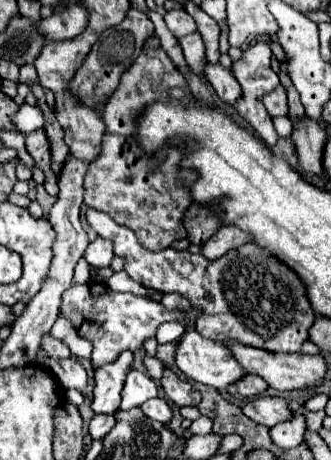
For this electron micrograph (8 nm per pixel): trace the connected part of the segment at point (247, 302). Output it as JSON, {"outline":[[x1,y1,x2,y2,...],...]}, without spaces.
{"outline":[[88,209,88,223,98,237,114,243,114,255,122,257,124,271,140,285,160,293,178,293,200,311,196,331,212,341,240,341,270,353,298,353,308,339,308,329,314,323,314,313,306,299,306,289,296,273,268,257,258,245,246,243,228,251,214,263,204,261,200,253,174,251,170,247,148,253,130,229,116,225,106,213]]}

